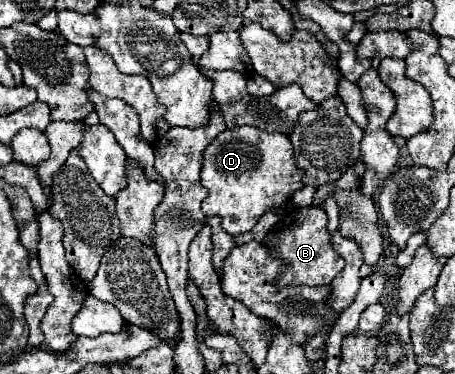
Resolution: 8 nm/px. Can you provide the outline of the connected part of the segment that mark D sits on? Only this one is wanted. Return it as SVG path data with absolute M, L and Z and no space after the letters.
M238 127L222 131L202 153L202 185L208 189L208 197L202 203L202 211L222 219L226 233L240 235L250 231L258 219L272 207L292 199L296 189L302 189L302 171L294 165L292 143L282 133L268 133L256 127Z

